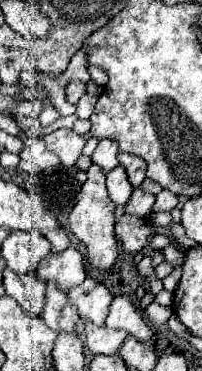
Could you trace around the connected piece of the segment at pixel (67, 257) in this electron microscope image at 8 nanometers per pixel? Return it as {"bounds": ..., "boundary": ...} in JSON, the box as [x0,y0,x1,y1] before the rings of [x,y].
{"bounds":[37,247,87,293],"boundary":[[[75,247],[65,249],[65,253],[49,255],[41,265],[37,267],[39,279],[45,283],[55,281],[63,293],[69,293],[75,285],[83,283],[87,273],[83,265],[83,257]]]}

